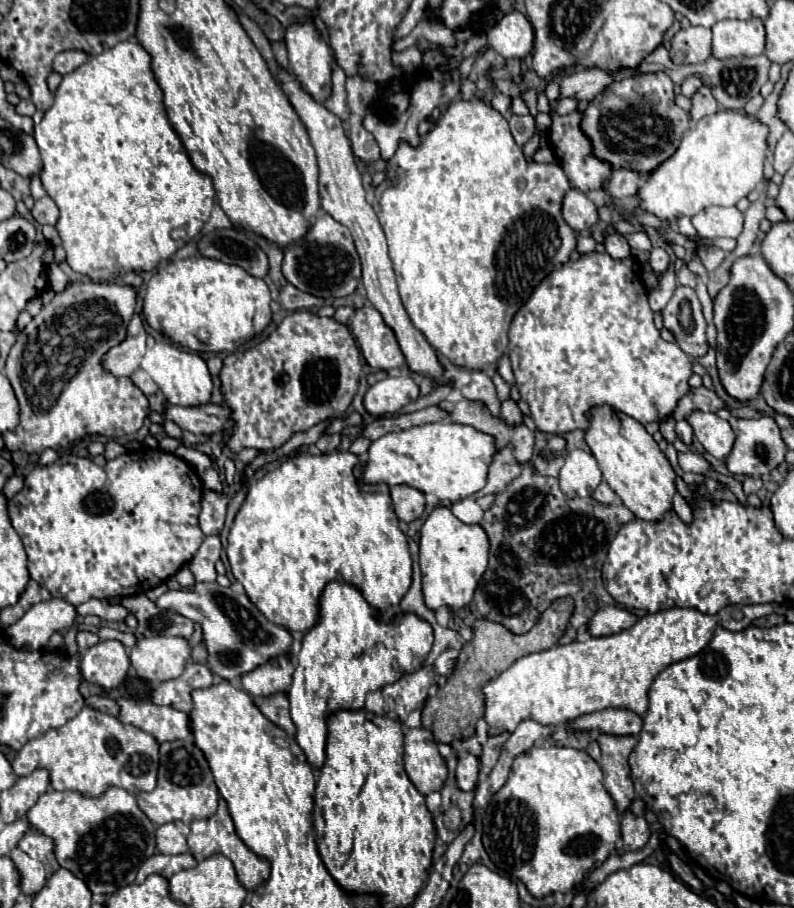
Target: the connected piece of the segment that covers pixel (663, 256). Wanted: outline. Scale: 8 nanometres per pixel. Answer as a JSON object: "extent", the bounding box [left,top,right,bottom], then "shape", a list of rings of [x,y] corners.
{"extent":[649,247,669,273],"shape":[[[653,247],[653,249],[651,249],[651,259],[649,259],[649,263],[651,263],[651,267],[653,267],[655,273],[663,273],[663,271],[667,269],[667,265],[669,265],[669,255],[667,255],[667,251],[661,249],[661,247]]]}

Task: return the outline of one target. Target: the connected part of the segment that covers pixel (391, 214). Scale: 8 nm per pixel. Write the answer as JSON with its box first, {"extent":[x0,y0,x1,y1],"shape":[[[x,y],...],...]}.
{"extent":[373,99,577,369],"shape":[[[459,99],[459,101],[449,103],[447,111],[439,117],[435,127],[419,141],[417,147],[413,147],[405,141],[399,143],[395,155],[387,161],[385,181],[375,188],[375,205],[373,207],[375,207],[379,223],[387,237],[389,257],[395,267],[401,301],[403,301],[413,325],[453,365],[469,367],[469,369],[485,369],[487,365],[497,363],[499,357],[507,349],[507,333],[509,333],[509,325],[511,325],[515,313],[527,303],[527,299],[531,297],[531,293],[535,291],[539,281],[543,281],[543,277],[547,277],[547,273],[553,273],[555,269],[559,269],[559,265],[567,263],[571,251],[575,251],[575,247],[577,247],[577,233],[563,221],[563,215],[561,215],[563,197],[565,197],[567,189],[571,189],[563,169],[559,165],[547,165],[547,189],[529,189],[527,179],[525,179],[527,171],[529,171],[529,163],[527,163],[521,147],[515,143],[515,139],[509,131],[507,119],[503,115],[499,115],[493,107],[487,107],[487,103],[481,99],[469,99],[469,101]]]}

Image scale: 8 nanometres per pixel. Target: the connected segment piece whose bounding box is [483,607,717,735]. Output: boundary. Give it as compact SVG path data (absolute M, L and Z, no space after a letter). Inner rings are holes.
M673 607L657 611L653 615L641 617L633 627L607 637L591 637L585 643L573 641L569 645L555 645L547 651L531 653L517 659L507 671L483 687L485 693L485 721L489 725L489 735L499 735L503 731L513 733L523 719L535 719L541 725L561 725L569 723L581 715L601 711L607 707L631 709L637 715L647 711L647 691L653 679L671 663L683 661L697 655L713 637L717 627L717 615L705 615L699 609Z

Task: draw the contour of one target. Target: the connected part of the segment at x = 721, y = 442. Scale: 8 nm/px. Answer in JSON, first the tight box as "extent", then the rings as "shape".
{"extent":[685,411,735,459],"shape":[[[695,411],[685,421],[693,427],[695,437],[699,439],[699,443],[705,447],[707,453],[711,453],[717,459],[727,457],[727,453],[735,443],[735,433],[725,419],[717,417],[715,413]]]}

